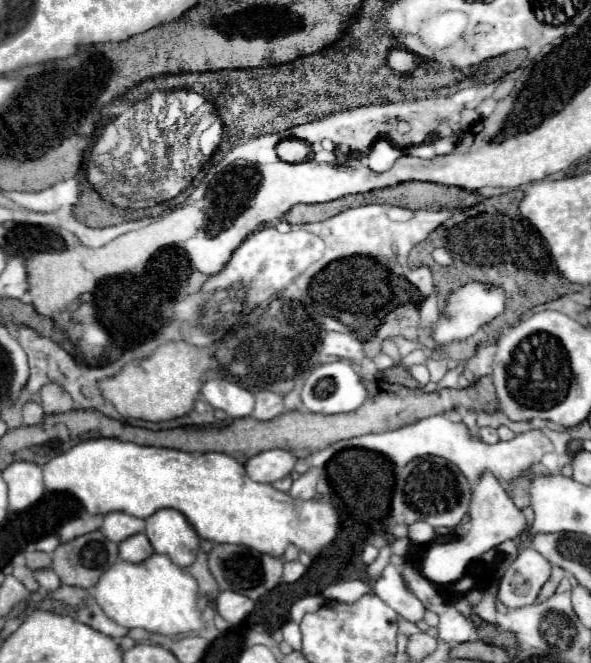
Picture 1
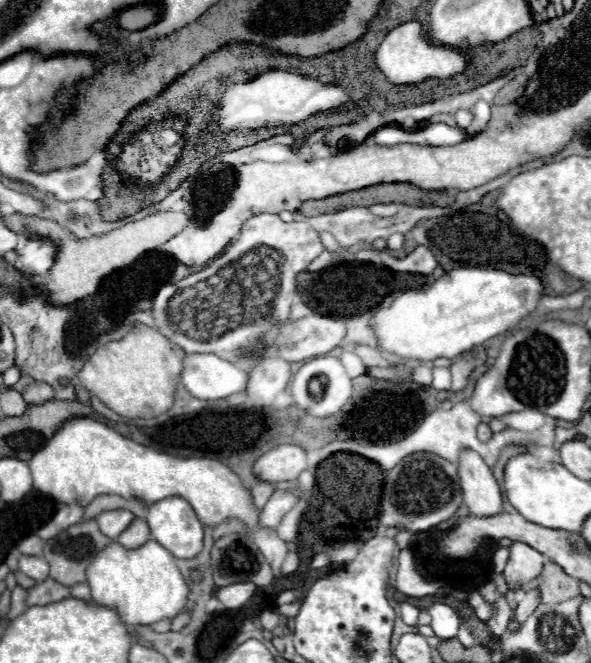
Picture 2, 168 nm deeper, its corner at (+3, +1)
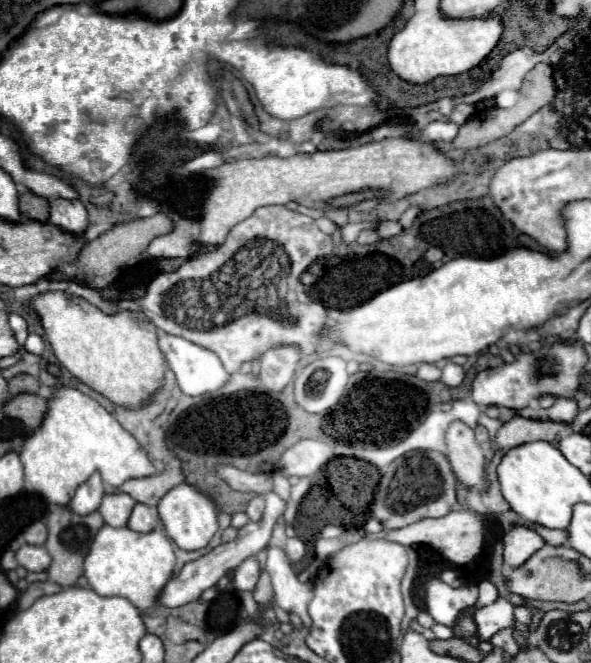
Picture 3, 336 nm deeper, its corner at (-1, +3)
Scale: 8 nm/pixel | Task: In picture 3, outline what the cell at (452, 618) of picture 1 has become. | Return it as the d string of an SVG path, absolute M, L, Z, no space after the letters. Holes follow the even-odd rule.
M432 577L426 583L426 609L436 623L442 623L446 627L454 627L458 615L464 609L468 609L470 603L476 603L476 599L478 599L476 585L454 589L442 583L438 577Z

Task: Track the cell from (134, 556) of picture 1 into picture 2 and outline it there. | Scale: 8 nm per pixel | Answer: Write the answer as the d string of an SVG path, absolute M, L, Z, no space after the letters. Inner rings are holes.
M136 517L118 537L118 543L128 547L128 549L136 549L140 545L144 545L150 539L150 531L148 531L148 523L140 517Z

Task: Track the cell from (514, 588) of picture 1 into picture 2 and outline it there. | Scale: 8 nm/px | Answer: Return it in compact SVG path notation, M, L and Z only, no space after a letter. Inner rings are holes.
M520 541L512 543L510 557L504 569L510 589L526 589L540 575L544 561L546 557L534 547L520 543Z

